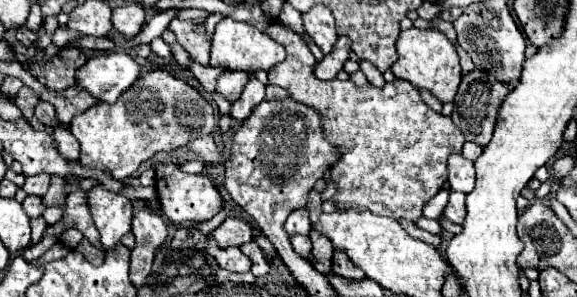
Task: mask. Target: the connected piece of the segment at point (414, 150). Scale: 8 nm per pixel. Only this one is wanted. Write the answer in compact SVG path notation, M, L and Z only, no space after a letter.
M272 22L266 34L286 48L284 62L272 66L268 72L270 84L286 88L292 98L314 108L322 116L322 130L326 140L332 146L340 148L340 160L330 168L330 180L336 184L336 194L332 196L336 210L350 210L350 208L358 212L370 210L372 214L378 216L408 220L416 224L418 218L422 216L424 204L430 202L430 198L434 198L440 192L442 184L448 178L446 170L448 156L452 152L454 154L462 152L462 144L466 142L466 138L458 130L458 126L448 116L436 114L432 108L428 108L420 98L420 90L410 86L410 82L402 82L398 78L392 84L384 84L382 88L374 88L370 84L356 86L352 80L346 82L318 80L314 78L316 58L312 56L310 48L296 32Z

